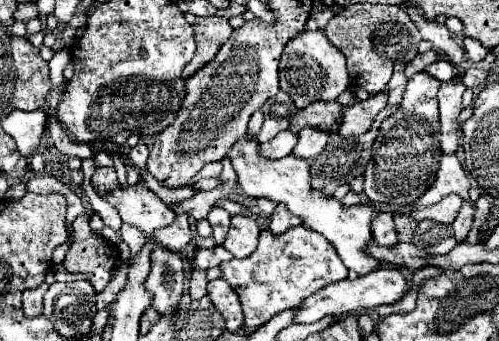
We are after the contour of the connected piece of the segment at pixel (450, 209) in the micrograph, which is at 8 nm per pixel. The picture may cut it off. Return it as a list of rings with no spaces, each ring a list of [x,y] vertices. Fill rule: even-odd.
[[[447,195],[445,199],[441,199],[439,203],[427,207],[427,209],[421,209],[421,211],[411,211],[409,217],[415,219],[415,221],[423,221],[423,219],[437,219],[437,223],[453,223],[453,219],[457,217],[459,213],[459,207],[461,207],[461,197],[457,195]]]

